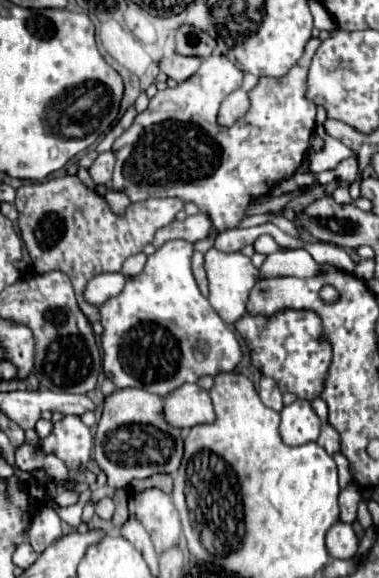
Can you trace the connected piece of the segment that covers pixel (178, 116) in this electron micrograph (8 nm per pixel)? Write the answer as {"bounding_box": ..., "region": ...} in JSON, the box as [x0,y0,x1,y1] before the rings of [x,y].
{"bounding_box":[112,38,320,230],"region":[[[312,38],[306,44],[304,56],[292,66],[292,70],[284,78],[262,78],[262,82],[250,90],[250,108],[248,112],[236,120],[230,128],[218,124],[220,102],[234,90],[242,88],[242,70],[230,62],[224,54],[212,54],[202,60],[200,70],[178,84],[176,88],[166,88],[158,92],[150,100],[146,112],[138,114],[134,124],[114,142],[112,150],[116,152],[116,168],[112,178],[112,188],[124,190],[132,202],[148,200],[148,198],[164,198],[174,196],[184,202],[194,202],[200,212],[208,212],[212,218],[212,228],[226,230],[236,226],[246,206],[252,200],[258,200],[270,190],[288,178],[288,174],[296,174],[302,166],[304,156],[310,150],[310,136],[316,126],[316,104],[306,96],[306,78],[310,60],[320,46],[318,38]]]}

